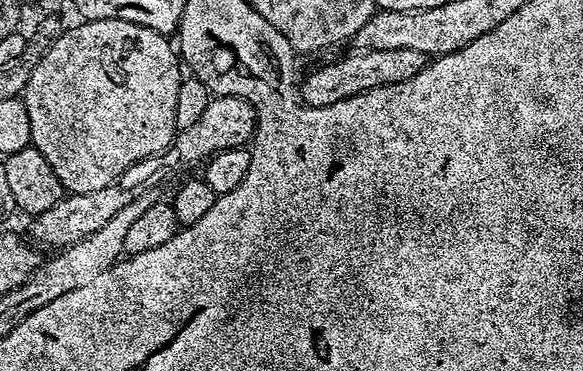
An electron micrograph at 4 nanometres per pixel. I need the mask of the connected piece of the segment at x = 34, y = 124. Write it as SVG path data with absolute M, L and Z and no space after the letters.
M99 19L98 21L82 20L81 25L74 29L66 28L59 39L39 59L39 67L31 71L31 79L27 83L23 100L27 107L27 115L31 118L31 143L51 163L55 175L59 175L59 183L63 183L66 194L72 193L102 193L106 192L109 184L117 183L124 172L132 164L140 160L148 161L165 153L178 133L175 123L175 102L179 96L179 83L183 76L183 65L179 60L178 50L166 34L151 31L151 27L139 27L139 23L127 23L123 19Z

